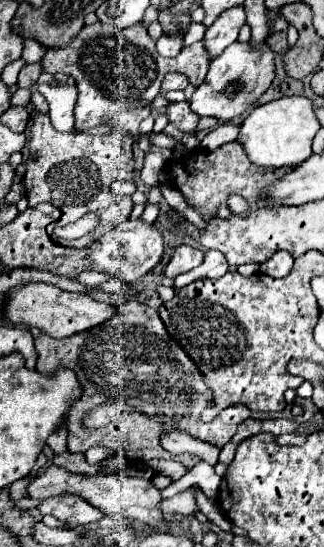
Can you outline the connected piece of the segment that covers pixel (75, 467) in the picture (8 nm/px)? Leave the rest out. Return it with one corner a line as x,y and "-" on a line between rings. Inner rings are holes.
62,453
62,455
54,455
52,465
56,467
66,467
66,471
74,471
74,473
88,473
88,475
96,475
100,465
88,465
84,455
80,453

